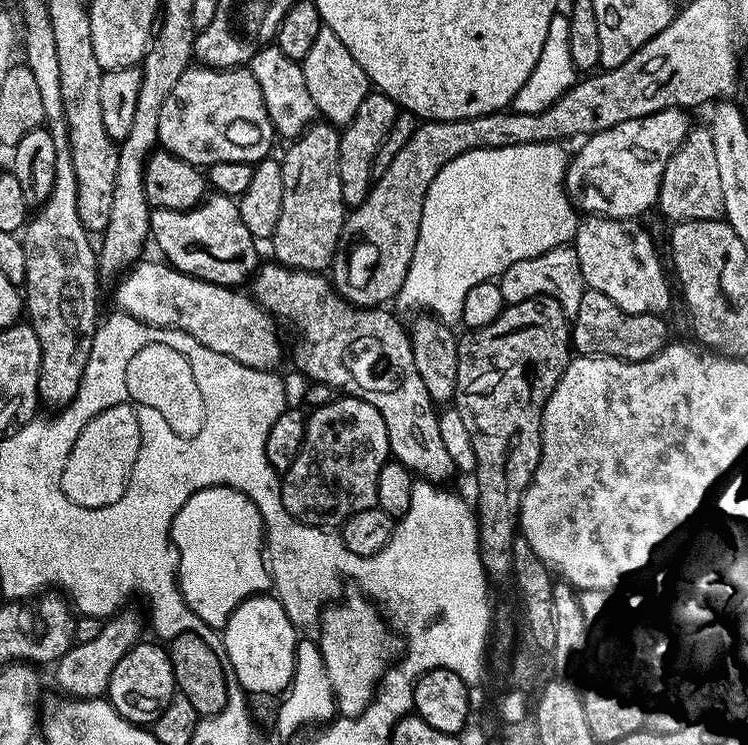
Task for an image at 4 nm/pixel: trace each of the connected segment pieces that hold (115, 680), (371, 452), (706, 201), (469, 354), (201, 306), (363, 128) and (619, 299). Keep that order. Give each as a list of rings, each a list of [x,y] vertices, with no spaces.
[[[136,643],[122,658],[122,662],[114,666],[106,699],[114,706],[114,710],[118,710],[118,714],[122,714],[122,718],[132,724],[148,726],[158,718],[158,714],[172,701],[172,697],[177,695],[177,690],[167,651],[159,643],[144,643]]]
[[[341,395],[326,406],[313,408],[307,413],[300,453],[280,480],[282,506],[298,524],[309,524],[313,530],[335,529],[354,514],[377,507],[378,470],[382,470],[389,459],[386,422],[382,422],[382,414],[378,414],[378,410],[370,406],[370,402],[359,396]]]
[[[689,127],[688,137],[666,162],[666,170],[662,174],[660,183],[658,208],[661,208],[672,222],[719,220],[723,217],[722,185],[718,175],[718,161],[714,155],[714,138],[711,127]]]
[[[532,296],[529,300],[523,300],[517,304],[509,304],[505,307],[502,314],[498,314],[498,318],[494,318],[494,322],[490,322],[490,326],[482,326],[475,330],[469,331],[468,336],[461,335],[458,340],[458,374],[456,375],[456,395],[454,397],[454,407],[458,410],[458,414],[462,414],[462,422],[466,425],[466,430],[470,432],[470,446],[473,447],[474,458],[476,459],[476,471],[474,479],[476,479],[476,500],[474,511],[476,513],[476,537],[480,543],[480,561],[484,567],[484,571],[488,573],[493,581],[500,580],[503,576],[507,577],[512,570],[512,541],[518,532],[518,517],[520,515],[520,499],[524,496],[525,489],[528,488],[528,483],[532,481],[532,472],[536,468],[536,464],[540,461],[540,415],[544,412],[544,401],[548,399],[557,381],[560,380],[560,375],[564,372],[564,367],[568,365],[570,359],[570,320],[565,316],[562,306],[553,296]]]
[[[148,259],[133,264],[115,281],[115,307],[119,311],[159,328],[182,330],[190,334],[190,338],[202,342],[202,346],[226,354],[226,358],[234,358],[234,362],[242,362],[242,366],[261,370],[277,367],[280,336],[276,333],[277,321],[268,309],[257,304],[251,295],[244,293],[243,296],[235,287],[211,284],[179,272],[167,262]]]
[[[379,90],[369,91],[368,97],[358,106],[358,114],[340,132],[338,174],[342,178],[342,198],[349,209],[357,208],[368,196],[374,180],[372,163],[384,141],[384,135],[394,126],[398,105]]]
[[[594,216],[579,221],[574,247],[584,283],[593,292],[606,294],[623,312],[664,314],[671,302],[668,280],[660,256],[650,237],[635,219],[615,220],[613,216]]]

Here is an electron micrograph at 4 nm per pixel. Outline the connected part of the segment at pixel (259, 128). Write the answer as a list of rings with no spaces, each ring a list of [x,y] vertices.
[[[190,66],[182,74],[182,78],[178,78],[178,82],[174,85],[174,90],[170,90],[170,94],[166,98],[166,102],[162,105],[162,114],[158,117],[158,144],[163,151],[173,152],[178,158],[182,158],[186,162],[197,166],[211,166],[218,162],[246,162],[255,165],[257,160],[265,159],[269,155],[268,152],[272,148],[272,140],[274,141],[274,129],[270,122],[270,114],[266,112],[266,102],[262,98],[262,90],[258,86],[258,82],[254,78],[254,74],[247,67],[237,66],[234,68],[210,68],[207,66]]]

